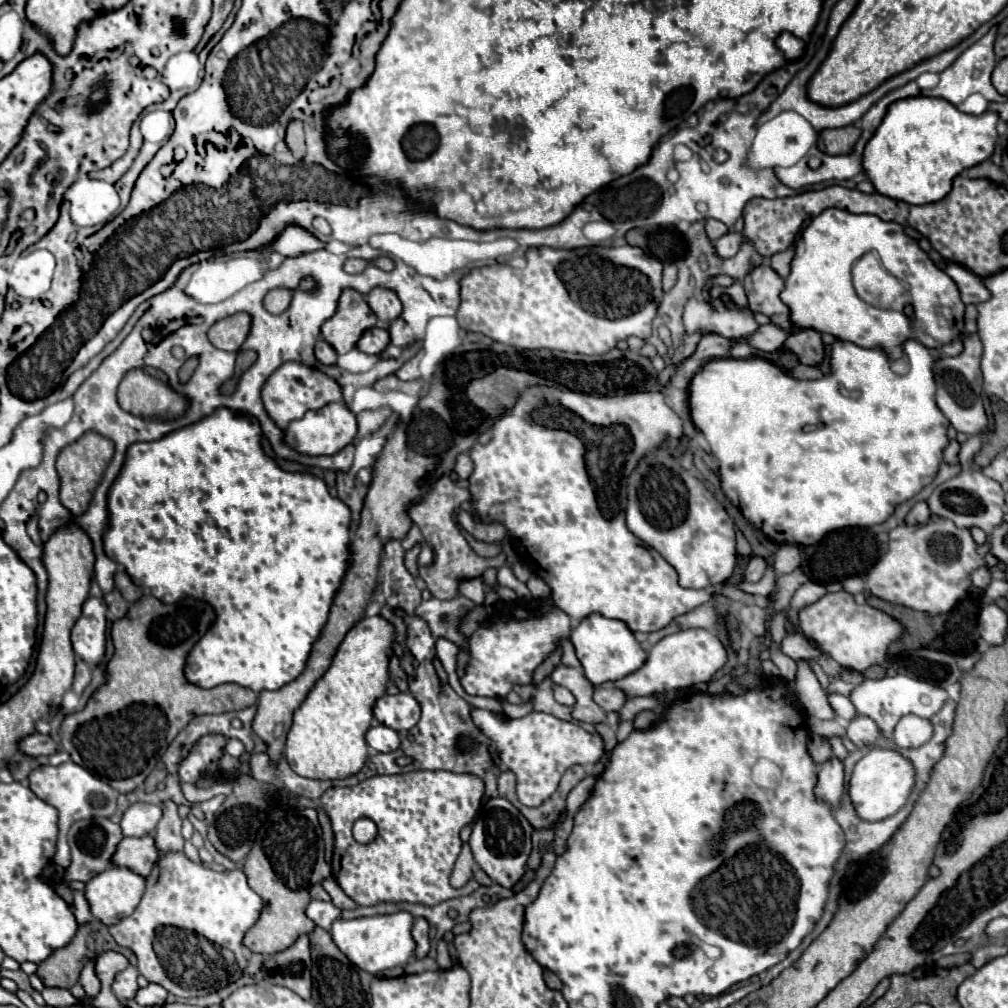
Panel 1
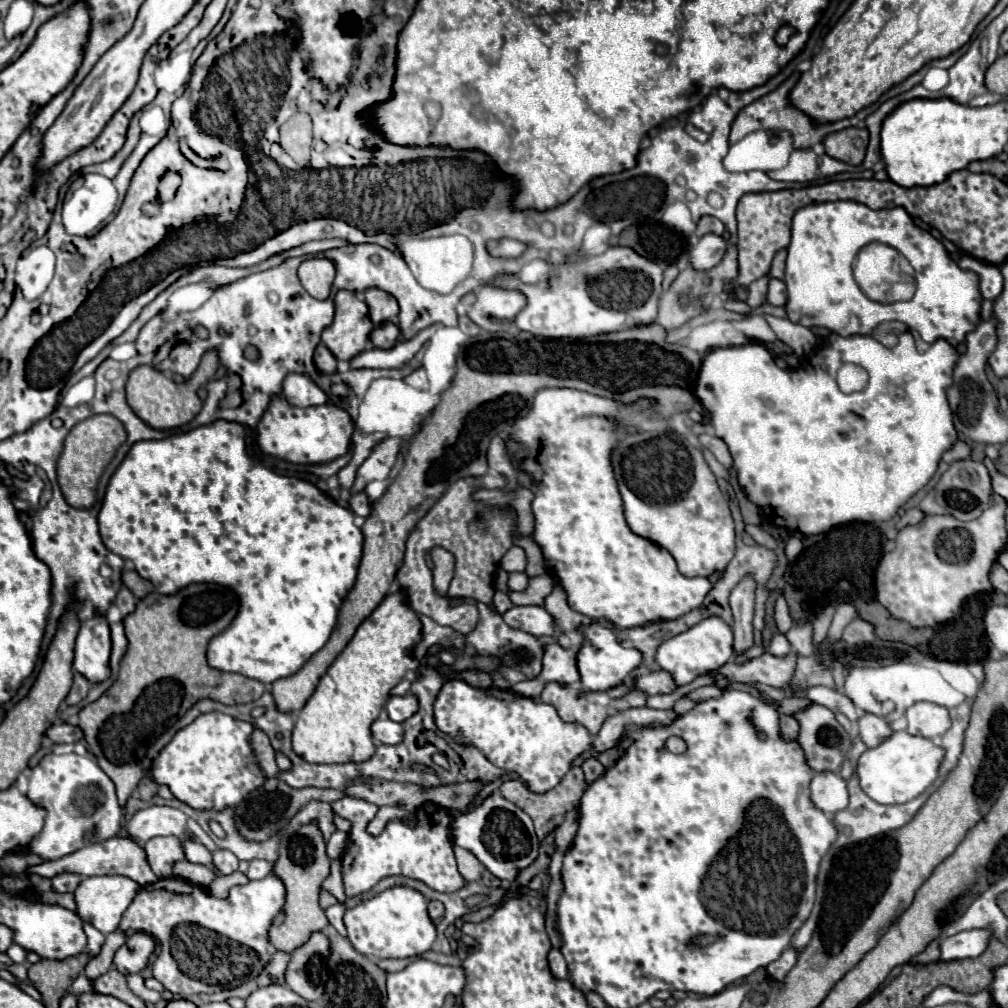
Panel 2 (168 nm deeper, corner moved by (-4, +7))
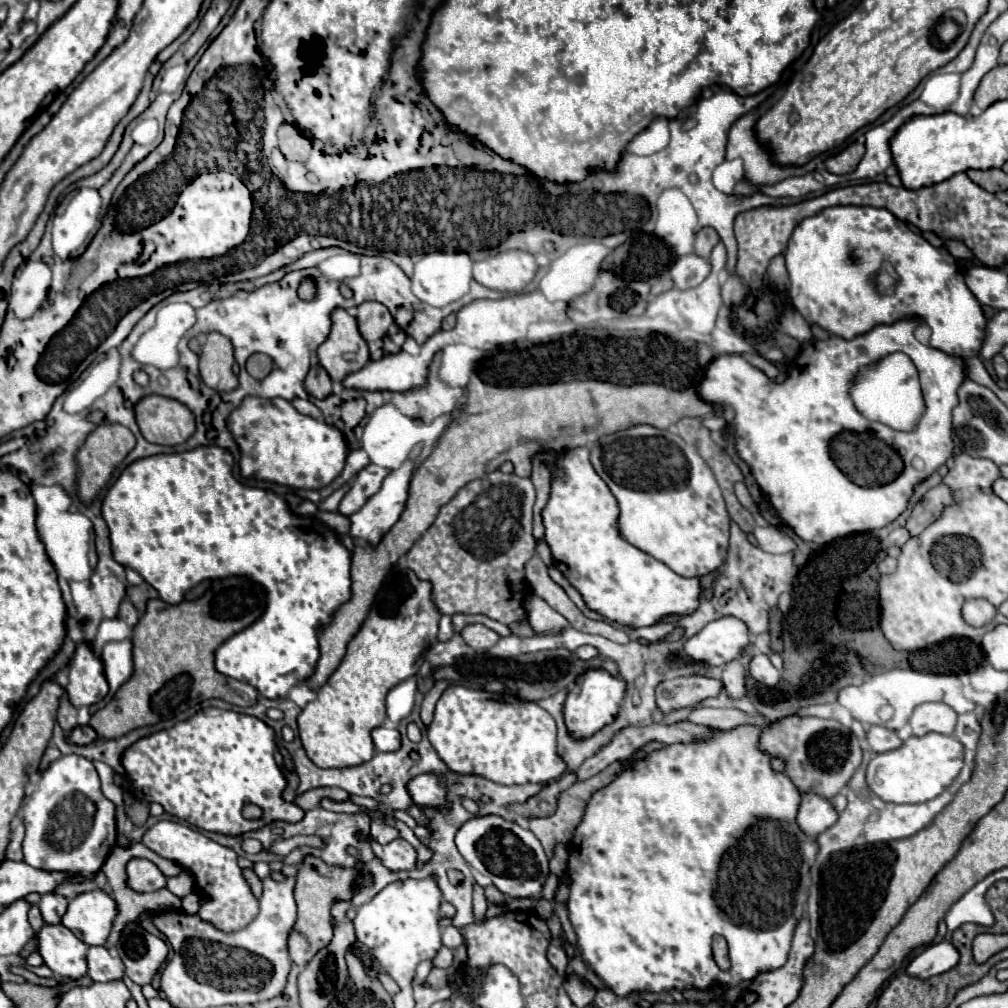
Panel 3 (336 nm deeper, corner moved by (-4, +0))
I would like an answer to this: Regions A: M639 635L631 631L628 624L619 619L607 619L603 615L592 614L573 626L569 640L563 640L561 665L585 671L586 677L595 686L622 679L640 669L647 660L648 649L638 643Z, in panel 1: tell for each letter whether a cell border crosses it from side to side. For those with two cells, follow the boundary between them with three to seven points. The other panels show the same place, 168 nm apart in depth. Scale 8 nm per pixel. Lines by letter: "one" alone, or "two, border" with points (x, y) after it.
A: two, border (569, 640), (579, 663), (583, 667)

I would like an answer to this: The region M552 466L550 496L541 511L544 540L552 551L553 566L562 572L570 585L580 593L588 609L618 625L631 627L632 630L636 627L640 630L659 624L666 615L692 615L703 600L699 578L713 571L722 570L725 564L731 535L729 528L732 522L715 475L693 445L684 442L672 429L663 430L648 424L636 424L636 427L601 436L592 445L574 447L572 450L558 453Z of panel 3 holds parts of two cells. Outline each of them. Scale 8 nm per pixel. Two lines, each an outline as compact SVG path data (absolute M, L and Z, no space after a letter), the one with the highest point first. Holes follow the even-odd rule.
M636 424L636 427L624 429L624 431L612 432L612 435L601 436L600 439L590 445L589 451L590 462L592 462L592 466L596 470L596 474L600 475L601 479L608 484L608 488L610 488L614 497L618 500L620 511L618 520L619 531L628 542L632 543L634 547L638 547L641 551L644 551L644 553L648 553L648 555L662 561L662 563L668 565L674 573L681 577L700 578L713 571L722 570L725 559L727 559L727 552L729 551L731 535L729 528L732 520L729 517L728 511L726 511L727 506L725 505L721 489L716 482L715 475L704 459L702 459L702 456L697 453L693 445L684 442L672 429L663 430L648 424Z
M590 445L574 447L556 455L551 470L550 496L542 509L544 540L552 551L555 568L563 573L570 585L580 593L588 609L632 630L659 624L666 615L692 615L702 602L699 578L677 575L662 561L634 547L619 531L618 500L608 484L596 474L590 462Z

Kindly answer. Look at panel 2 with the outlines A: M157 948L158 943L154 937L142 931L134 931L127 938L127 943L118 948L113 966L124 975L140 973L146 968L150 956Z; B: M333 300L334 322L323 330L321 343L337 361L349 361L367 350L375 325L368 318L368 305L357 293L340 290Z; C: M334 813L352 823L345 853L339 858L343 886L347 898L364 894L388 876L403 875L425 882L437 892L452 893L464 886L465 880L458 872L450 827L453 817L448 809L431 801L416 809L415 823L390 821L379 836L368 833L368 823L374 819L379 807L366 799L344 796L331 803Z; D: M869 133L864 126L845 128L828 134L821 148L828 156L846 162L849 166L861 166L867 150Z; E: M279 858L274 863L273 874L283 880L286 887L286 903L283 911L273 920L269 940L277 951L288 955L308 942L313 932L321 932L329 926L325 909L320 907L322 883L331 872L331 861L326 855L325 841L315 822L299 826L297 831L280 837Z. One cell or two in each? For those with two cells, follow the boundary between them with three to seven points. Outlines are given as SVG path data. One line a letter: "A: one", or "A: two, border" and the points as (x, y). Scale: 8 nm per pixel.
A: one
B: one
C: one
D: one
E: one

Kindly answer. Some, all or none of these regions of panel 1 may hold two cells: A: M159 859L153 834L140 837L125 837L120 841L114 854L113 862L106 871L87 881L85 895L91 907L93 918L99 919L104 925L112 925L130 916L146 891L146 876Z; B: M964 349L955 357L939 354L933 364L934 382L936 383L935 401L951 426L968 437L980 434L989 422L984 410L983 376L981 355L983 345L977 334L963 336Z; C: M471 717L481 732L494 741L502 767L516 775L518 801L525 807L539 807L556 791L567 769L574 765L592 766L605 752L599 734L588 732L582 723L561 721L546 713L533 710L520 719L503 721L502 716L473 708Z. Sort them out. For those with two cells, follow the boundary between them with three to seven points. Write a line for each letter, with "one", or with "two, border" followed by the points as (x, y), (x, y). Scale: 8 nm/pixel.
A: two, border (113, 861), (115, 864), (127, 866), (138, 872), (144, 878)
B: one
C: one

